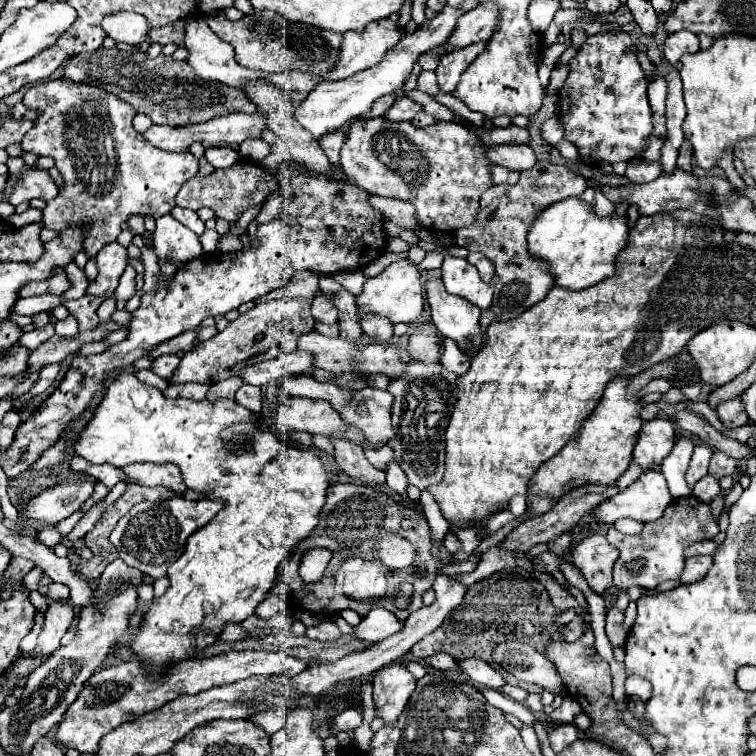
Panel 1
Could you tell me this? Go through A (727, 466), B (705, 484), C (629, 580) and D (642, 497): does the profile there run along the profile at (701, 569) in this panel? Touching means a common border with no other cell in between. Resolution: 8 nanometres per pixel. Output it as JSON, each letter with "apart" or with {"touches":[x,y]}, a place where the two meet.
{"A":"apart","B":"apart","C":{"touches":[683,568]},"D":"apart"}

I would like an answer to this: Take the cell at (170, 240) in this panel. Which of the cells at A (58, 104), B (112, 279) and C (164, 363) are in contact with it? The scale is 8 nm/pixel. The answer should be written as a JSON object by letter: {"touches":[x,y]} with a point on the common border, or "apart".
{"A":{"touches":[162,214]},"B":"apart","C":"apart"}

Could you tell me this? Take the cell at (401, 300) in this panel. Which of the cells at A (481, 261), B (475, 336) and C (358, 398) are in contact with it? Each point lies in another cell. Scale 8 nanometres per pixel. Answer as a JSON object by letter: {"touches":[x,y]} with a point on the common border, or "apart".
{"A":"apart","B":{"touches":[424,292]},"C":"apart"}

